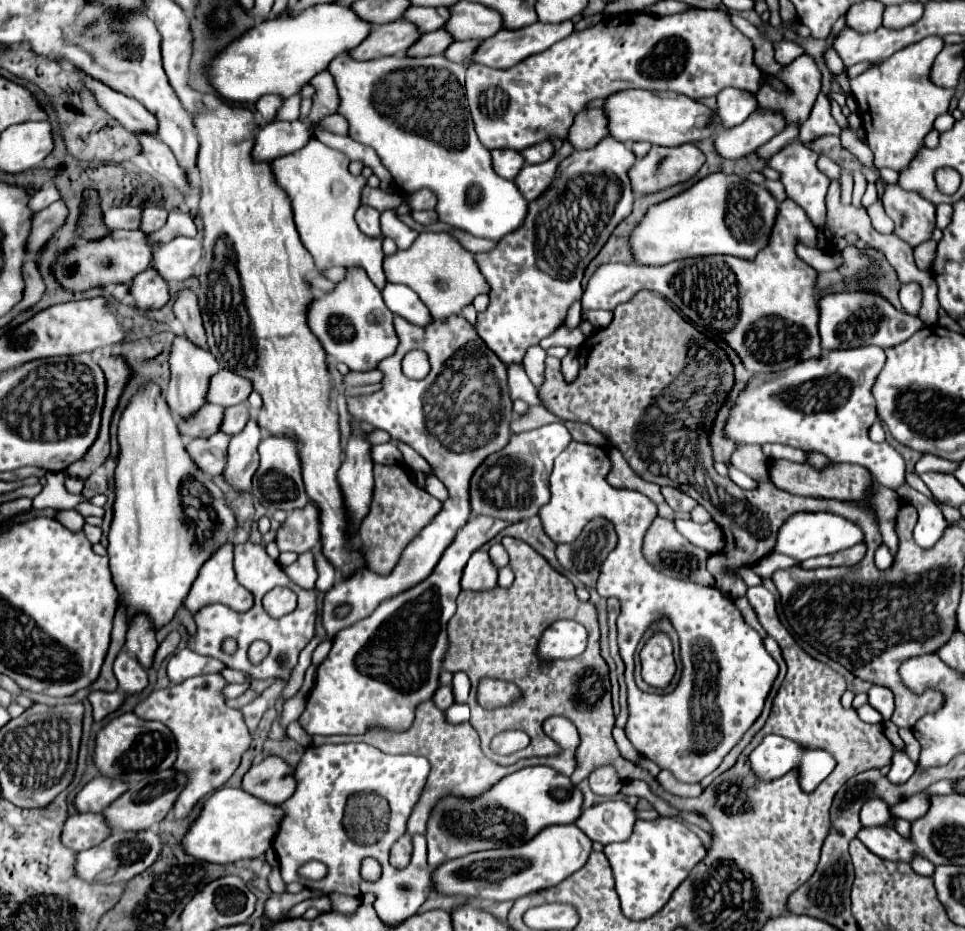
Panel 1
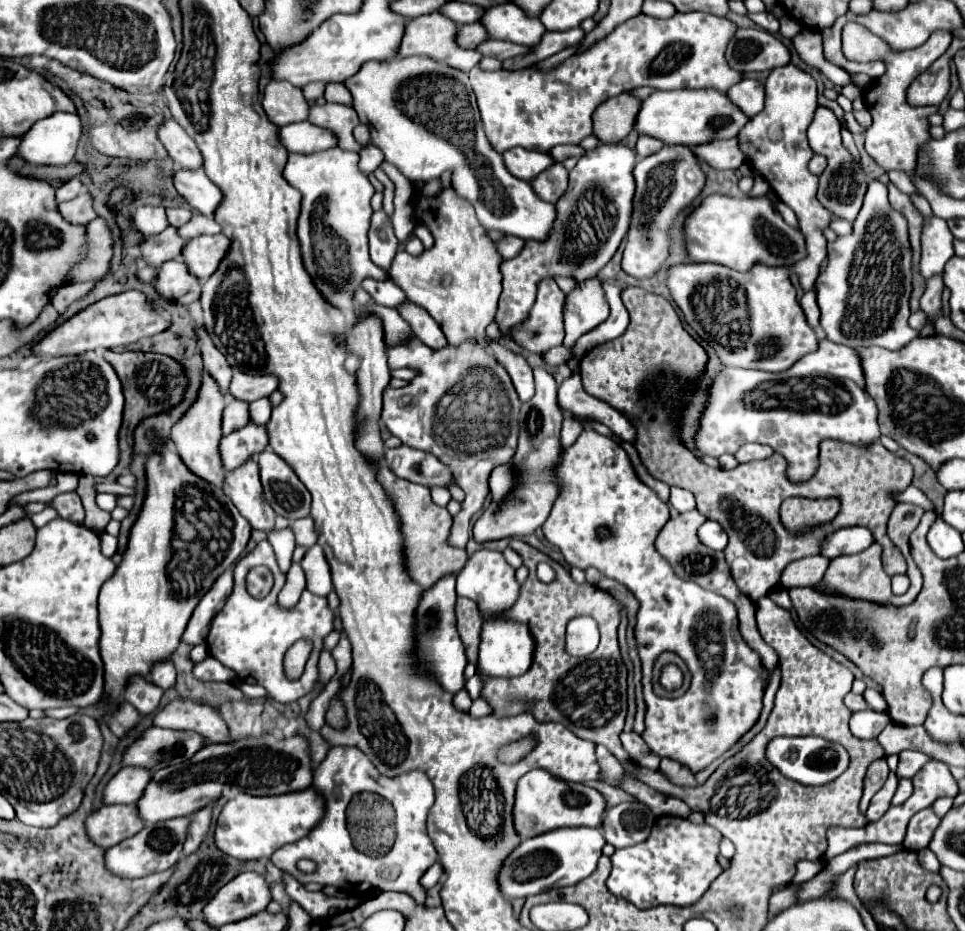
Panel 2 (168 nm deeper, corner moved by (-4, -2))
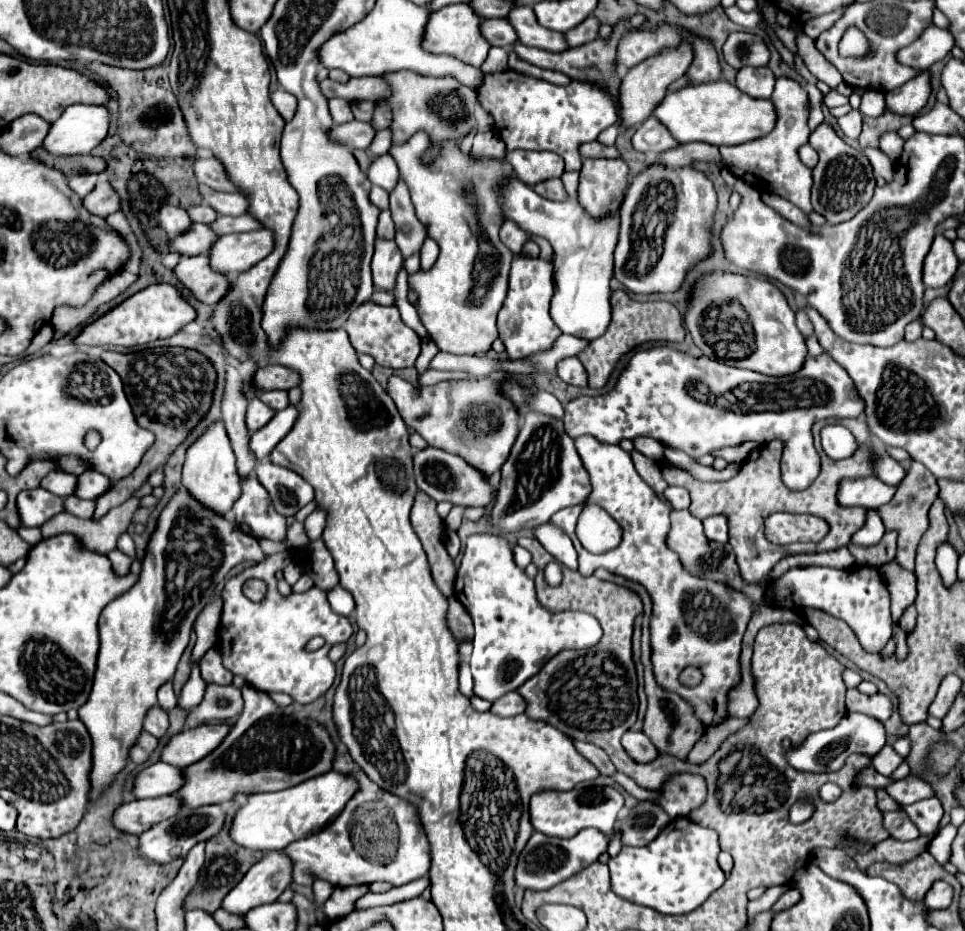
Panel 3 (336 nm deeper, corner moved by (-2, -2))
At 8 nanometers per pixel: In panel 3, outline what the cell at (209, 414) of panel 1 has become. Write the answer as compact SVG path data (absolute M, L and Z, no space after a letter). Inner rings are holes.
M258 397L248 401L248 409L246 409L246 427L248 431L258 431L260 427L264 427L264 423L268 423L272 419L276 411L272 411L270 407L266 407L264 403L260 403Z

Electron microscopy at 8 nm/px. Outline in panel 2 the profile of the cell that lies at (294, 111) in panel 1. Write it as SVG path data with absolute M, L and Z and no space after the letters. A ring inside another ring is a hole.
M316 81L316 83L308 83L308 85L304 87L304 97L308 99L308 103L314 103L314 101L316 101L318 97L322 97L324 89L326 89L326 83L324 83L324 81Z

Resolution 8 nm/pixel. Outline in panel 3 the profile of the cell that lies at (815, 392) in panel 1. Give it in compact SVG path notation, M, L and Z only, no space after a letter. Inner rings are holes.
M654 347L638 351L626 371L620 375L618 385L600 397L580 395L568 403L564 411L564 431L578 439L592 435L602 443L620 443L620 439L634 439L640 435L654 437L676 449L682 449L690 457L698 459L706 453L722 447L734 447L744 441L756 441L760 445L770 441L782 441L782 483L792 491L804 491L820 475L820 455L814 449L812 425L822 419L858 419L864 415L864 401L858 395L848 371L838 365L826 351L812 357L808 355L804 367L794 375L768 377L756 371L728 367L708 357L690 357L670 347Z

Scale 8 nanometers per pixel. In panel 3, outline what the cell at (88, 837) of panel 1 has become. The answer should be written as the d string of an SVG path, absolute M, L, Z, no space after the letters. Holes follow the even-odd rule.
M164 795L158 799L140 799L120 805L112 813L112 825L122 833L140 835L140 831L148 831L148 827L156 825L160 819L172 817L180 809L180 801L172 795Z

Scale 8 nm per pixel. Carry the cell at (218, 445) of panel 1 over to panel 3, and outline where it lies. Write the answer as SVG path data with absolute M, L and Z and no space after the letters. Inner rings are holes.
M290 405L284 411L276 413L264 427L254 431L250 435L248 447L256 459L264 459L270 455L270 451L286 437L286 433L292 429L292 423L296 421L296 407Z

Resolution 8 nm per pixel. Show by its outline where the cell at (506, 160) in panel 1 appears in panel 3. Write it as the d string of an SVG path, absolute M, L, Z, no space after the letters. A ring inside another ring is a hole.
M508 151L506 153L506 161L510 163L514 175L528 183L528 185L536 185L544 179L552 179L552 177L560 177L564 171L564 161L560 159L560 155L550 153L550 151Z

